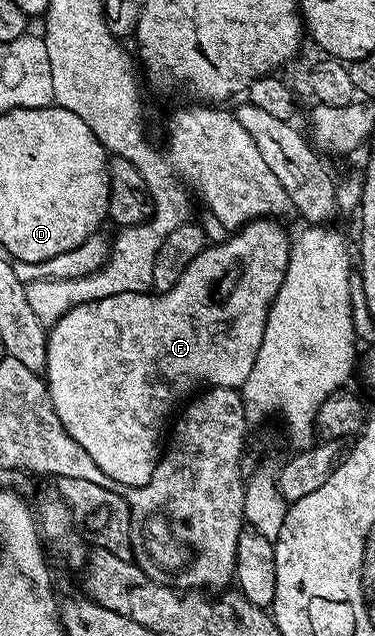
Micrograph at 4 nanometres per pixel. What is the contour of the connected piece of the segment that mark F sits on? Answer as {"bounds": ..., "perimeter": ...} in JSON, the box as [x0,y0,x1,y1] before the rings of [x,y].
{"bounds":[42,218,292,488],"perimeter":[[[275,218],[256,219],[247,223],[235,233],[229,234],[226,242],[211,244],[205,247],[202,253],[198,253],[198,257],[194,257],[194,261],[190,261],[187,269],[180,274],[180,280],[170,290],[159,293],[142,291],[118,293],[114,297],[102,297],[98,301],[83,303],[70,309],[70,313],[63,315],[48,331],[46,369],[42,375],[48,384],[54,413],[58,413],[58,421],[62,421],[66,433],[70,433],[70,437],[74,437],[74,441],[78,441],[78,445],[82,445],[82,449],[88,454],[88,459],[94,461],[94,465],[98,465],[98,469],[102,469],[102,473],[106,473],[106,477],[110,477],[121,488],[141,487],[150,481],[150,477],[154,477],[154,469],[156,464],[160,462],[162,444],[165,442],[170,420],[185,400],[195,396],[201,389],[209,387],[243,388],[246,377],[250,377],[250,371],[254,369],[254,361],[258,361],[258,351],[262,349],[268,311],[271,310],[272,302],[276,300],[276,294],[286,277],[288,262],[292,253],[290,235],[288,239],[282,224],[284,223]]]}

